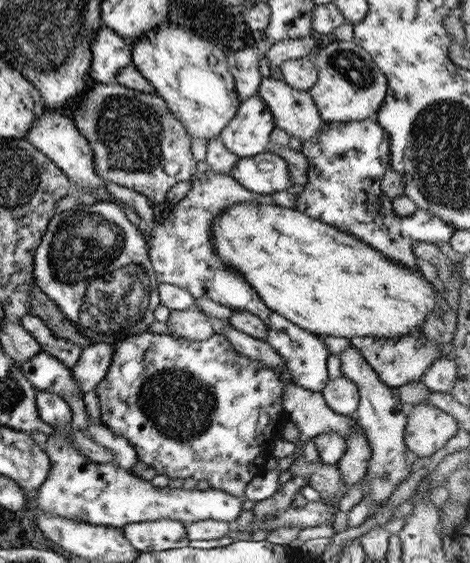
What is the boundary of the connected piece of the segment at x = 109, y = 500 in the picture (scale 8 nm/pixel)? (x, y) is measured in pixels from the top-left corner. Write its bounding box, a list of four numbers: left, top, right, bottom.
[35,423,243,528]

